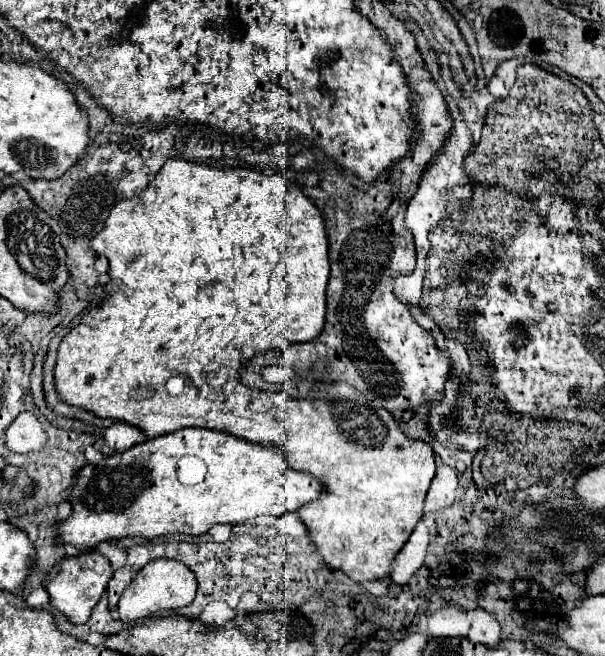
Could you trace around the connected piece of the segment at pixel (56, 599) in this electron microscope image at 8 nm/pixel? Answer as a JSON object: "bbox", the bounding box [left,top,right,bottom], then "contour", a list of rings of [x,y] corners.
{"bbox":[43,552,113,624],"contour":[[[87,552],[87,554],[59,560],[53,566],[53,570],[47,574],[43,586],[49,594],[49,602],[59,612],[63,612],[73,624],[85,624],[87,618],[91,616],[91,610],[99,602],[111,574],[113,574],[113,568],[111,568],[111,562],[107,558],[103,558],[97,552]]]}

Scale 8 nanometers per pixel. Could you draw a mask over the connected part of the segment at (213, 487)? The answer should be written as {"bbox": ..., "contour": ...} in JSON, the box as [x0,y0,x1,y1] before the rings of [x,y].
{"bbox":[59,428,323,550],"contour":[[[183,428],[183,430],[177,430],[173,434],[165,434],[165,436],[159,436],[159,438],[149,438],[145,440],[143,444],[139,446],[133,446],[131,450],[123,452],[121,456],[119,454],[113,454],[105,460],[101,460],[99,464],[89,464],[85,468],[81,468],[79,472],[79,482],[73,484],[67,500],[73,504],[75,512],[73,516],[69,516],[65,522],[59,524],[59,532],[61,532],[61,540],[63,544],[73,544],[81,550],[85,548],[91,548],[103,540],[111,540],[111,538],[125,538],[125,536],[143,536],[143,538],[157,538],[157,536],[165,536],[165,534],[191,534],[191,536],[199,536],[199,534],[205,534],[211,526],[215,524],[241,524],[245,520],[253,520],[257,516],[281,516],[283,512],[297,512],[303,504],[307,502],[313,502],[317,500],[319,496],[323,494],[323,486],[321,482],[311,476],[309,472],[295,472],[287,466],[285,462],[285,456],[283,456],[283,450],[273,446],[273,444],[255,444],[255,442],[247,442],[247,440],[239,440],[237,436],[233,438],[231,434],[225,434],[225,432],[219,432],[219,430],[211,430],[211,428]]]}

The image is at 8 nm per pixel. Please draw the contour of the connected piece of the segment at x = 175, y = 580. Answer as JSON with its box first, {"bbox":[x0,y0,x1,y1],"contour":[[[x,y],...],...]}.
{"bbox":[119,558,197,624],"contour":[[[157,558],[151,560],[149,564],[145,564],[137,576],[131,580],[131,584],[125,588],[121,600],[119,600],[119,618],[125,624],[133,624],[137,620],[149,618],[155,612],[167,612],[167,610],[177,610],[183,606],[189,606],[195,598],[197,592],[197,580],[195,574],[177,560],[169,560],[169,558]]]}

